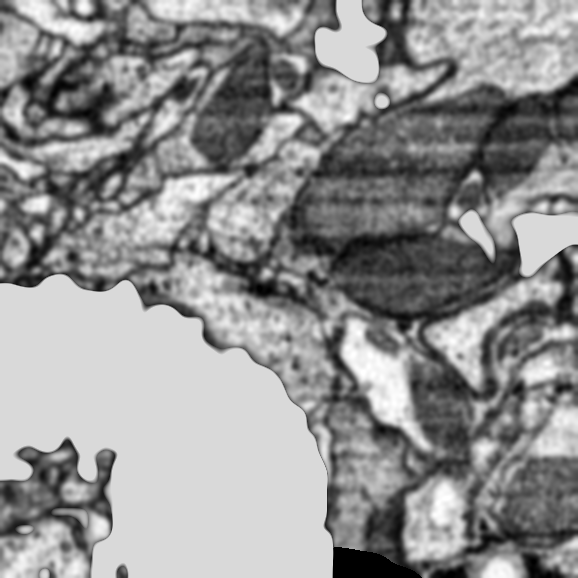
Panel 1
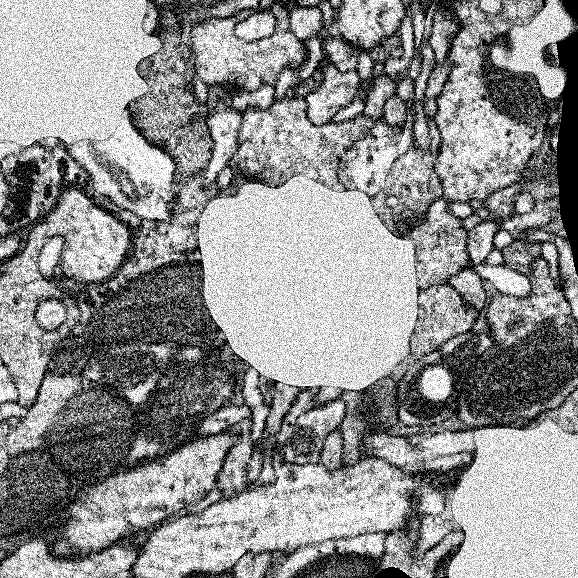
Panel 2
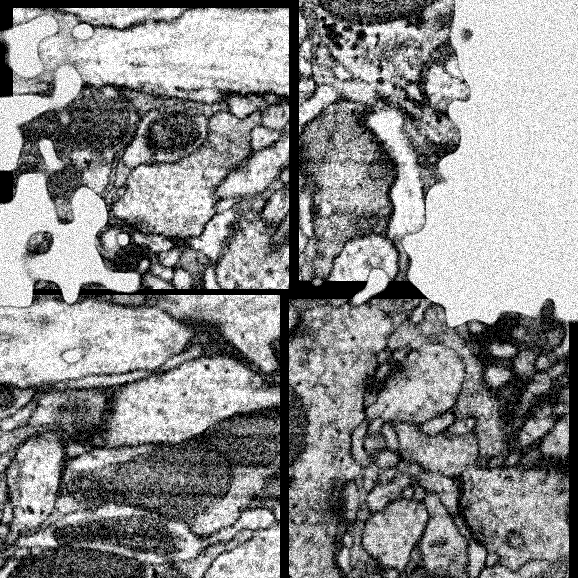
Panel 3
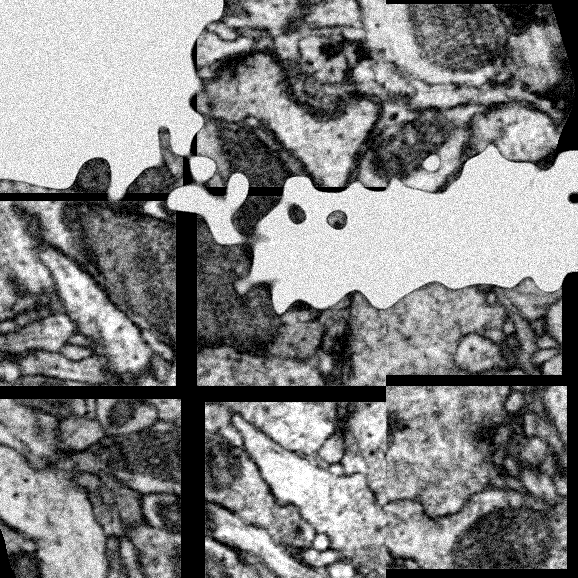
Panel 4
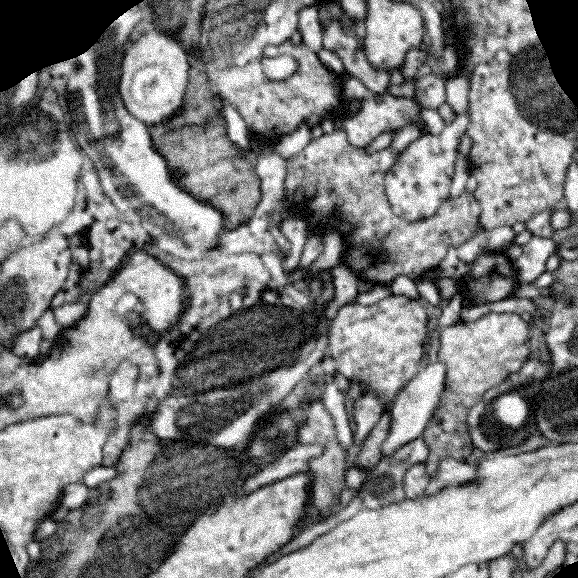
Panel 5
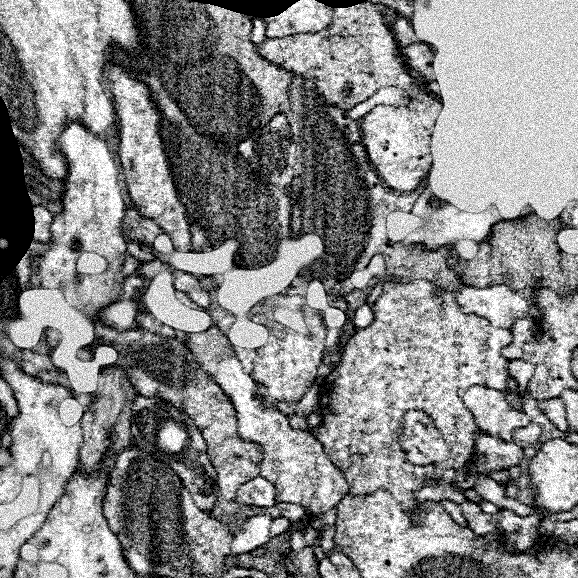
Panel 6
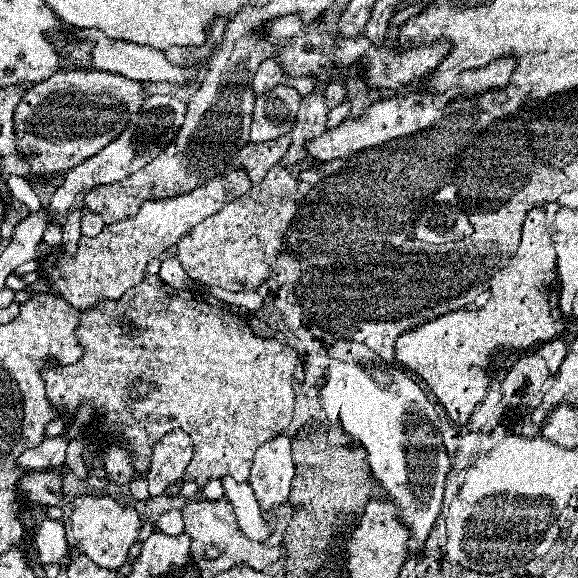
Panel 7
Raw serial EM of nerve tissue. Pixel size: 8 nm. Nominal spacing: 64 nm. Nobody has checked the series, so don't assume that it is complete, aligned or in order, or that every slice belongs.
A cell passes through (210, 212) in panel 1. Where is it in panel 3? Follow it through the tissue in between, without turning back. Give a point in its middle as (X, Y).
(251, 262)

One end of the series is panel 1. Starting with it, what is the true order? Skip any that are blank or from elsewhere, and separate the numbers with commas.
1, 4, 7, 6, 2, 5, 3

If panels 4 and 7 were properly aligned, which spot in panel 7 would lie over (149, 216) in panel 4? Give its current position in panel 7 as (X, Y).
(446, 187)

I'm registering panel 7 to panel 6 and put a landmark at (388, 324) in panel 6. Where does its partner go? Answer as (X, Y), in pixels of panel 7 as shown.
(256, 357)

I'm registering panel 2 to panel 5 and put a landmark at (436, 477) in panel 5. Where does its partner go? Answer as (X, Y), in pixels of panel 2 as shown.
(352, 439)

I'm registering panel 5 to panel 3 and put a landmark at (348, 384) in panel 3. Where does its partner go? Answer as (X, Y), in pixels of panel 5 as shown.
(490, 150)

